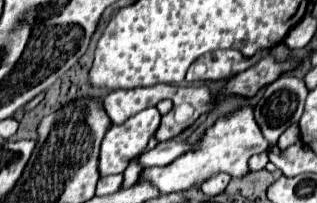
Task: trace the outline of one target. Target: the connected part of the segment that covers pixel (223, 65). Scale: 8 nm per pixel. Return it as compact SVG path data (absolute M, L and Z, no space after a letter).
M260 49L260 53L252 57L244 57L240 51L220 51L220 53L208 53L202 55L198 61L194 61L186 73L186 81L222 81L230 79L248 67L256 65L262 57L266 57L270 49Z

